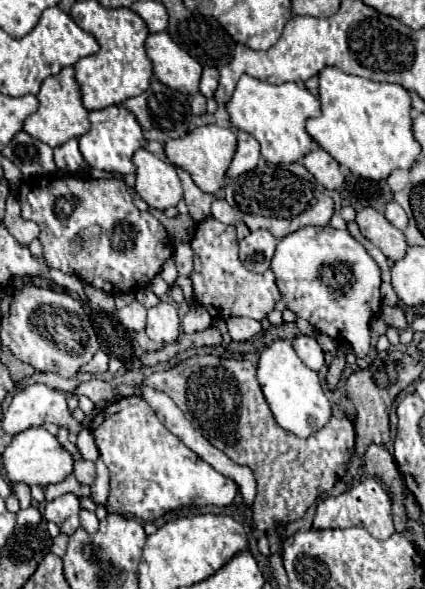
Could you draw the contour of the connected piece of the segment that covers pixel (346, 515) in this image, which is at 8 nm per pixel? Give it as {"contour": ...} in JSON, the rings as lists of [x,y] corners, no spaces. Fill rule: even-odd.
{"contour":[[[377,477],[365,479],[351,489],[347,489],[339,497],[327,497],[317,505],[317,513],[313,519],[315,529],[345,529],[345,527],[365,527],[375,539],[389,539],[395,529],[393,529],[393,519],[391,519],[391,503],[389,497]]]}

